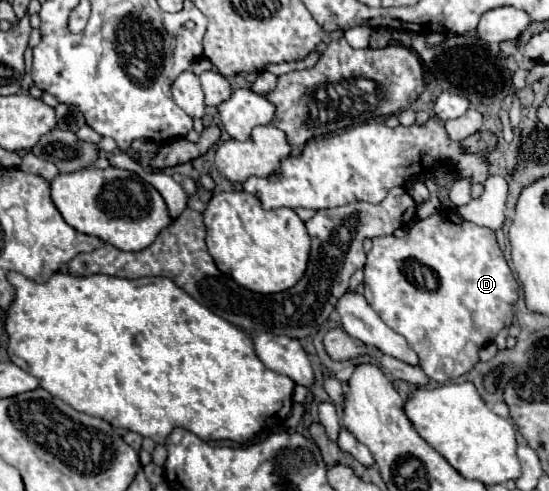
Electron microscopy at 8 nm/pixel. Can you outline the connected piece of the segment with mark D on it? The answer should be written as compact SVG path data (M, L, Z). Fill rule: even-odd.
M449 210L449 212L441 212L441 214L435 214L435 216L429 216L429 218L425 218L425 220L417 220L417 222L413 224L413 228L411 228L403 238L395 238L395 236L373 238L373 248L371 248L371 252L367 254L367 262L365 262L365 286L363 286L365 290L363 290L363 296L365 296L365 300L369 302L369 306L379 314L379 318L381 318L391 330L395 330L397 334L405 336L405 340L409 342L409 346L419 354L419 368L421 368L429 378L433 378L433 380L437 380L437 382L447 382L447 380L455 380L455 378L463 376L465 372L469 372L469 370L479 362L479 350L481 350L485 344L493 342L495 336L497 336L497 332L499 332L501 328L505 328L505 326L511 324L511 320L513 320L513 306L515 306L515 302L517 302L517 298L519 298L519 284L515 284L515 282L517 282L517 280L515 280L511 268L507 266L507 262L505 262L505 258L503 258L503 252L499 250L499 244L497 244L497 240L495 240L495 232L493 232L491 228L485 228L485 226L477 226L477 224L473 224L473 222L467 222L467 220L463 220L461 216L457 216L453 210ZM413 262L429 268L429 270L427 270L427 276L423 276L423 282L421 282L421 280L417 282L415 278L411 280L411 278L407 276L407 266L413 264Z

